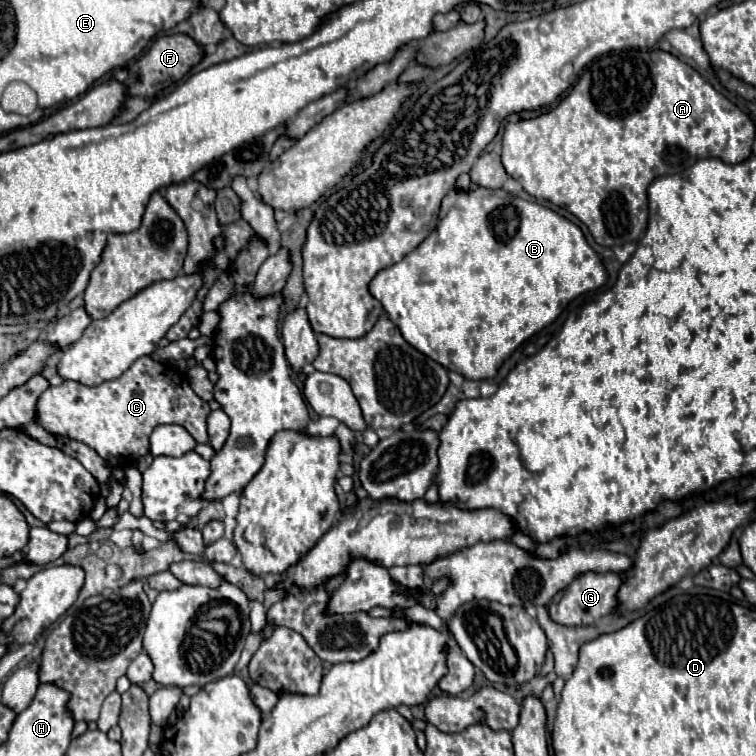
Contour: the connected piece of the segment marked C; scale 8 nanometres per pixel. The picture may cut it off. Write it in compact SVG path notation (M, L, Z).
M151 357L137 359L119 379L105 381L97 387L85 387L81 383L63 381L59 387L49 387L37 401L37 423L45 427L53 435L65 435L77 439L91 449L97 451L99 457L107 461L109 467L127 469L139 457L147 455L149 451L149 435L157 425L181 425L185 427L197 443L209 443L207 437L207 417L211 409L207 401L199 399L193 389L189 387L187 375L173 371L165 363L157 363Z

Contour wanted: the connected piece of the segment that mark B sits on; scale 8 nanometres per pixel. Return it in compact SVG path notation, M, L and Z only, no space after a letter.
M477 187L473 191L449 191L441 205L443 205L441 207L443 215L441 215L437 227L427 237L427 241L423 241L403 261L395 263L395 265L391 265L387 269L381 269L373 277L373 281L369 283L369 291L383 305L384 311L389 315L389 319L399 327L401 335L405 337L405 341L409 345L413 345L417 351L421 351L423 355L431 357L433 361L441 363L445 369L457 371L457 373L465 375L465 379L493 379L497 375L501 363L521 345L525 344L527 339L530 339L530 337L534 336L544 327L553 323L561 315L561 311L575 297L579 297L579 295L583 295L587 291L595 291L595 289L599 289L607 281L605 267L603 267L601 259L597 257L597 253L585 241L585 235L581 233L581 229L575 223L571 223L569 219L557 215L555 211L551 211L551 209L547 209L547 207L535 203L535 201L525 201L525 199L513 197L513 195L509 195L509 193L501 191L501 189L493 191L493 189Z

